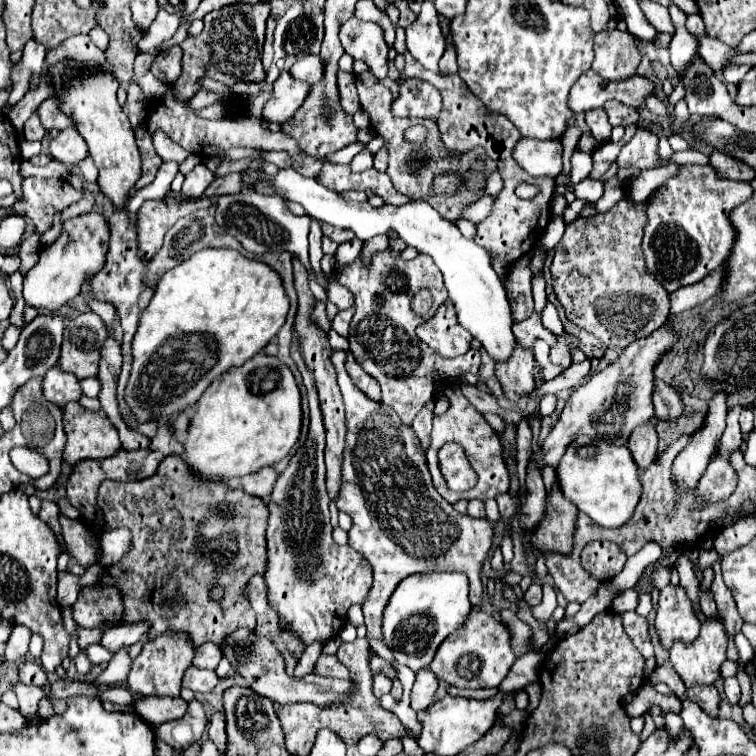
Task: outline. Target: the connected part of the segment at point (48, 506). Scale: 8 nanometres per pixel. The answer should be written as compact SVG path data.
M42 500L42 506L40 506L38 517L42 522L46 522L46 524L56 532L56 536L60 536L60 540L62 540L60 522L58 522L58 506L56 502L52 502L52 500Z

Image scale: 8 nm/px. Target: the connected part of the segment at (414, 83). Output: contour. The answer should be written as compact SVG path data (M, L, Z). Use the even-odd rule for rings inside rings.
M406 80L394 98L392 112L398 118L438 118L440 92L422 80Z

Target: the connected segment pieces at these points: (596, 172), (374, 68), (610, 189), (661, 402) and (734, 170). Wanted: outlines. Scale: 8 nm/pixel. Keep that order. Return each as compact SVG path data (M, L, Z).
M628 126L626 128L626 134L620 142L606 142L606 144L600 144L594 154L592 154L592 160L594 160L594 170L592 170L592 178L600 178L602 172L606 172L610 168L610 164L616 160L616 156L620 154L620 148L636 134L636 126Z
M352 16L340 26L340 42L344 52L354 60L364 60L378 80L388 76L388 44L378 24L362 22Z
M610 176L610 178L604 180L604 194L602 194L602 198L598 202L588 202L586 206L596 208L596 212L606 212L622 198L622 194L624 194L624 190L620 186L620 180L616 176Z
M654 380L652 400L658 420L678 420L678 416L682 416L682 398L678 396L678 392L674 392L672 386Z
M712 152L710 164L718 172L718 176L724 176L730 180L750 182L754 178L754 168L746 168L746 164L742 164L742 160L734 160L734 156L726 156L724 152Z

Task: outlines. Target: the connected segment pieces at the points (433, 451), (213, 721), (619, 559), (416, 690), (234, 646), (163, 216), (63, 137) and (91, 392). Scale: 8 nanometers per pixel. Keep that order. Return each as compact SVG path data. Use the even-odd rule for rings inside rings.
M446 388L444 394L450 398L450 408L448 412L444 412L442 416L434 416L434 428L432 428L432 444L430 444L430 452L428 452L428 468L430 468L430 474L432 474L432 480L434 480L434 488L440 492L440 496L444 500L448 500L450 504L456 504L458 500L466 498L466 500L472 500L472 498L478 498L478 500L488 500L488 498L496 498L498 494L504 494L508 492L510 488L510 472L506 468L506 460L502 456L502 442L500 442L500 436L488 426L488 422L484 420L484 416L468 402L460 402L460 394L462 390L460 388ZM448 442L454 442L454 444L460 444L466 452L466 458L470 462L470 466L474 468L474 472L478 474L478 484L474 488L470 488L468 492L454 492L448 488L442 472L440 472L440 462L438 462L438 450L448 444Z
M214 712L210 716L208 736L218 746L220 752L226 752L226 720L224 720L224 714L222 712Z
M590 542L580 554L580 564L598 580L614 578L626 562L626 554L614 542Z
M428 668L418 672L414 688L412 688L412 694L410 694L412 710L424 710L430 704L434 704L436 690L438 690L438 678Z
M240 628L236 630L232 636L226 638L226 644L222 646L224 656L230 660L232 668L236 672L240 672L250 688L254 692L258 692L264 698L276 700L280 704L294 704L294 702L310 702L310 704L318 704L318 706L326 706L326 704L342 704L344 700L350 700L350 696L354 696L354 682L352 680L338 680L338 678L324 678L318 676L316 672L296 680L296 678L288 678L284 672L284 658L282 654L274 648L274 644L266 638L256 636L254 632Z
M210 200L194 202L144 202L136 214L136 232L138 232L138 254L148 262L162 246L164 232L182 216L190 214L196 208L210 206Z
M66 128L60 130L58 136L50 142L50 154L58 162L78 164L82 158L88 156L88 146L76 128Z
M84 378L84 380L80 382L80 386L82 386L82 392L84 392L86 396L98 398L98 392L100 392L100 380L98 380L98 378Z

